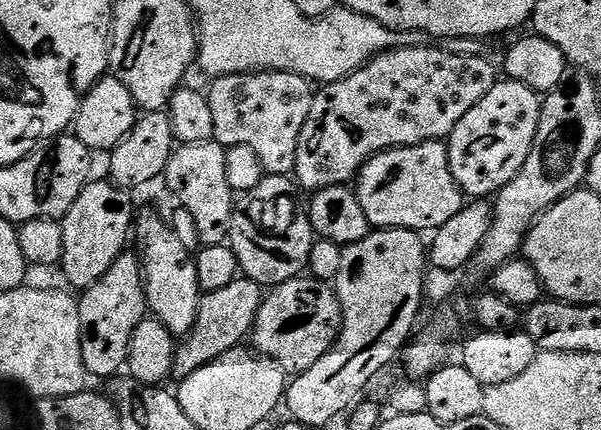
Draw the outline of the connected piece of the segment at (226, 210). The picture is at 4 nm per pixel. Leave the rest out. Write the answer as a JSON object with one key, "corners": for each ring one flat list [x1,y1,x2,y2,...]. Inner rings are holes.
{"corners":[[214,139,189,145,177,144,170,163,164,168,163,184,168,184,169,191,178,199,178,205,190,211,201,246,222,245,229,240,234,196,232,181,228,178,227,155,225,146]]}

